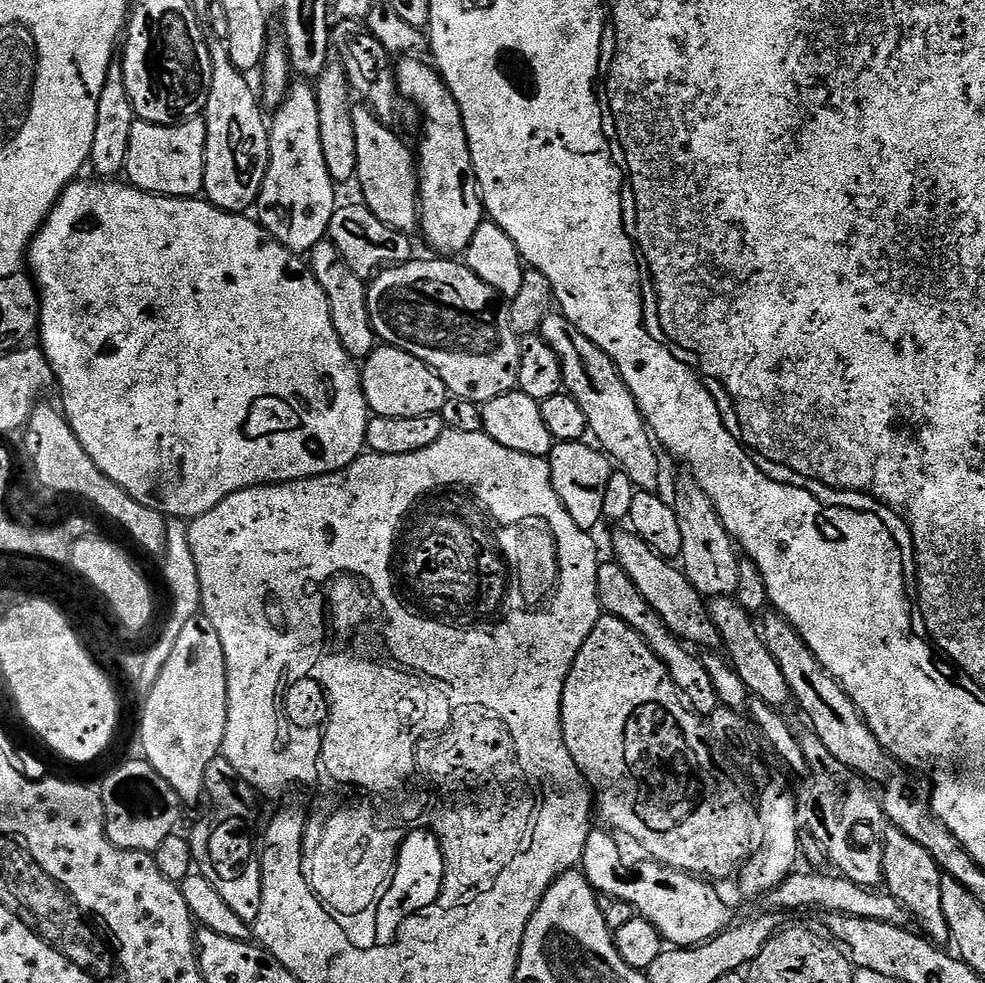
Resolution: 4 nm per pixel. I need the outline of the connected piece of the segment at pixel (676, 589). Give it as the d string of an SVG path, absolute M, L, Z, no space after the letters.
M631 530L613 534L612 552L616 564L630 576L630 580L638 588L638 593L642 594L642 598L661 616L662 622L673 635L689 645L701 644L701 649L704 650L716 650L721 647L722 641L708 613L705 597L701 596L699 590L686 578L683 570L671 559L657 554L642 537Z

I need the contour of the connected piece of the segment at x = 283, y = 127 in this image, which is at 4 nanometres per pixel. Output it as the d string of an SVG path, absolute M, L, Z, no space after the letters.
M308 82L296 83L289 87L284 100L273 111L276 113L270 116L268 169L254 212L258 223L279 244L294 254L308 254L319 240L327 237L330 218L338 207L337 185L330 178L326 160L322 158L315 87Z

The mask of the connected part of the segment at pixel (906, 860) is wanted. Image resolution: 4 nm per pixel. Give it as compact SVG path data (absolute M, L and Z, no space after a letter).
M891 826L885 827L884 845L882 846L882 866L886 890L900 903L901 909L908 912L920 923L919 931L933 942L949 939L946 926L946 914L942 914L942 886L940 868L930 858L930 853L922 850L914 838L906 838L902 830Z

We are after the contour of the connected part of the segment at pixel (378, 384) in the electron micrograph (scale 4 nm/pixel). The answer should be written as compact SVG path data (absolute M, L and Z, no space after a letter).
M377 346L363 361L360 382L372 416L422 418L422 414L439 413L450 395L433 368L401 348Z

